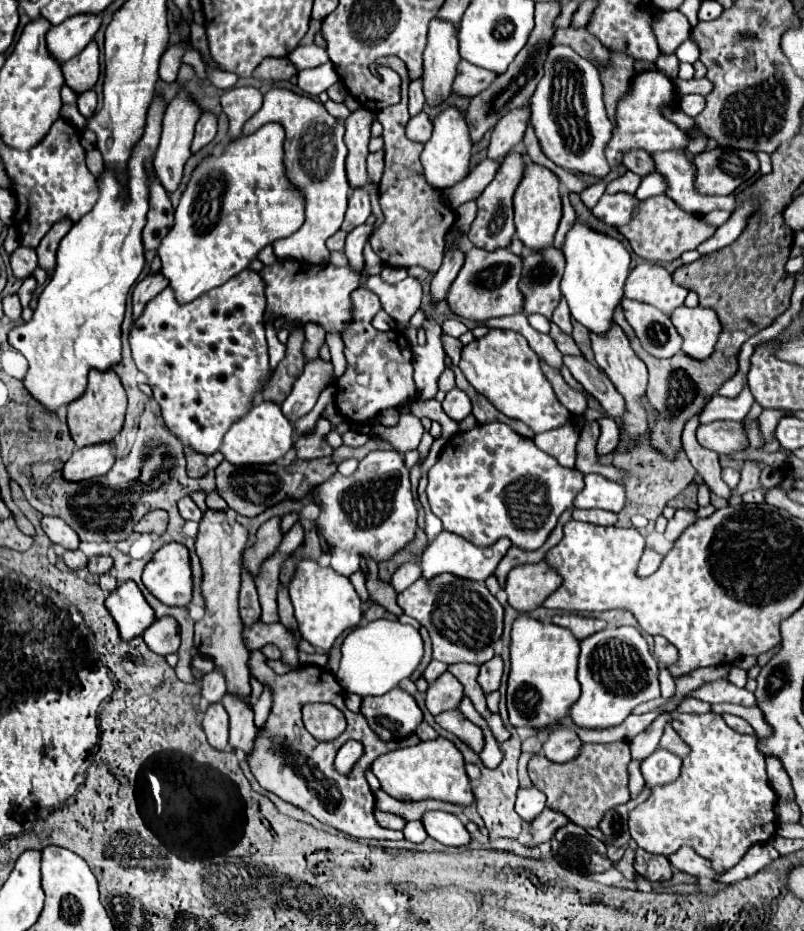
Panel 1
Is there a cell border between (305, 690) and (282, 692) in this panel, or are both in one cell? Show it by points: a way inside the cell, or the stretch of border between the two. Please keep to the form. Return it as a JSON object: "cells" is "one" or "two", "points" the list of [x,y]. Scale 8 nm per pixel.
{"cells":"one","points":[[294,698]]}

